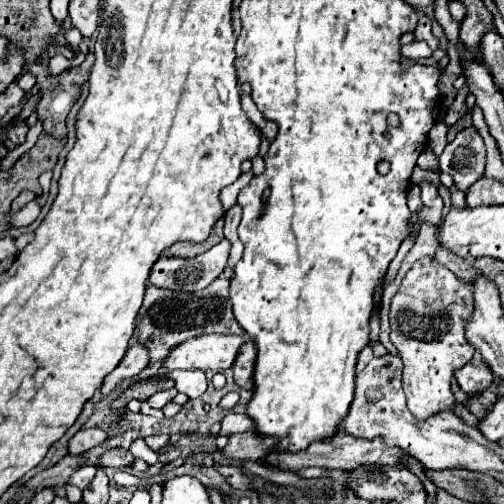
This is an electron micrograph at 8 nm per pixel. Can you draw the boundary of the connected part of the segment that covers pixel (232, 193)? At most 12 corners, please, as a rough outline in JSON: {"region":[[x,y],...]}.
{"region":[[243,173],[219,195],[225,211],[237,203],[239,191],[251,181],[253,173]]}

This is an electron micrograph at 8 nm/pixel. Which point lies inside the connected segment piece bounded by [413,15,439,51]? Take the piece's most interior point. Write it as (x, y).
(423, 32)

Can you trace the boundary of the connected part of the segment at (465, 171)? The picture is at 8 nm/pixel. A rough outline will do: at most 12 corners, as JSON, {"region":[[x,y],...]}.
{"region":[[467,127],[445,145],[439,169],[467,191],[485,171],[485,143]]}

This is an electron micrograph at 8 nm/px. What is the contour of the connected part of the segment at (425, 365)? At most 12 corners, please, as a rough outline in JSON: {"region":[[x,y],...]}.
{"region":[[419,259],[391,301],[407,407],[455,409],[473,291]]}

